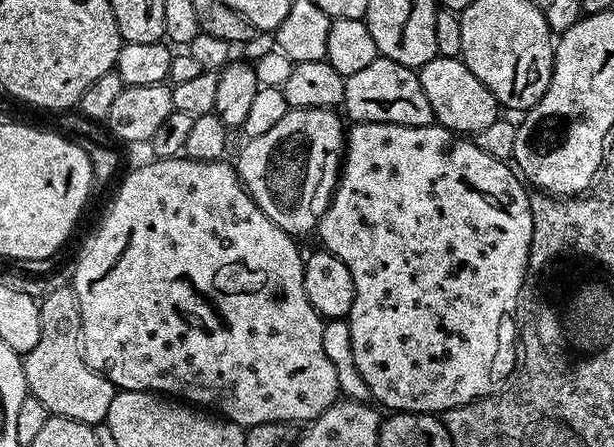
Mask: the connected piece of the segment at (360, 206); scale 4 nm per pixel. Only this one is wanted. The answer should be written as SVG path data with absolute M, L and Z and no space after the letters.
M353 123L348 128L345 141L345 153L341 164L341 174L337 180L337 188L333 190L333 200L329 203L328 209L323 213L319 224L319 236L323 242L324 250L330 251L347 269L351 269L351 277L355 281L355 301L351 305L351 313L347 317L351 329L351 353L355 353L355 369L359 369L359 377L367 381L367 389L370 396L382 408L390 407L390 412L398 411L419 411L422 413L444 413L452 407L462 407L464 403L472 403L474 399L483 399L490 395L497 394L510 382L511 376L517 365L517 302L521 300L521 286L525 280L525 270L529 264L529 250L531 249L531 237L533 236L533 218L531 217L531 195L526 184L519 178L518 172L508 162L496 159L489 151L484 151L477 143L472 143L472 138L462 137L460 134L448 131L440 125L427 127L412 127L411 125L387 125L386 123Z

